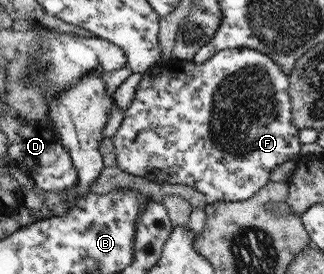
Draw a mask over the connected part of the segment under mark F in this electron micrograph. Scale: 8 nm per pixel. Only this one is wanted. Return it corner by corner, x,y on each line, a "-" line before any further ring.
239,48
220,50
210,60
196,64
192,60
182,61
168,59
161,64
154,65
143,73
143,79
138,83
133,101
125,111
121,127
112,136
116,163
125,173
142,177
152,182
170,183
171,185
186,185
200,191
210,203
242,202
259,192
267,185
273,170
283,162
297,156
303,143
299,139
299,128
291,121
290,78
283,68
270,56
262,51

